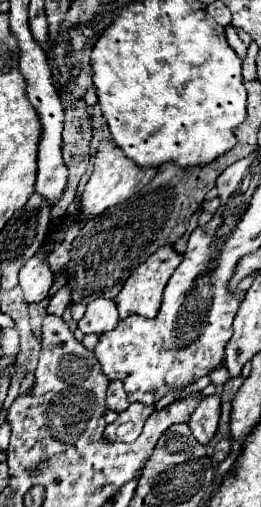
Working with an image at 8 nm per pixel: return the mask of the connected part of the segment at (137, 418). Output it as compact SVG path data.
M133 402L125 412L117 416L113 424L105 426L103 438L107 442L133 442L141 434L143 424L147 416L151 416L151 412L155 412L153 406L143 406L139 402Z

